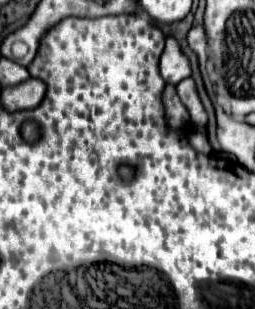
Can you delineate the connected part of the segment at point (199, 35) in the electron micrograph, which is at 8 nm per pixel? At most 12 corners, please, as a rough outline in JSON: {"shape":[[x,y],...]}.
{"shape":[[204,26],[188,32],[188,44],[200,60],[206,58],[208,38]]}

